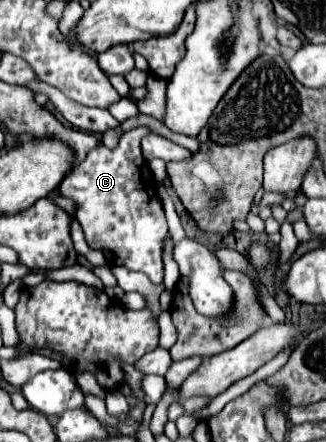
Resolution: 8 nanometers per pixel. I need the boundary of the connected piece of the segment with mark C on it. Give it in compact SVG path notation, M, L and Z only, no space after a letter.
M137 127L121 135L119 145L115 149L107 149L105 145L99 145L93 149L87 159L59 185L59 191L63 197L73 199L79 209L77 209L77 221L83 227L85 239L91 249L103 251L105 259L115 265L123 265L131 271L141 271L145 273L153 283L163 281L163 237L167 235L167 219L163 213L163 205L157 199L157 189L153 175L149 171L147 161L141 155L141 139L151 133L149 127Z

